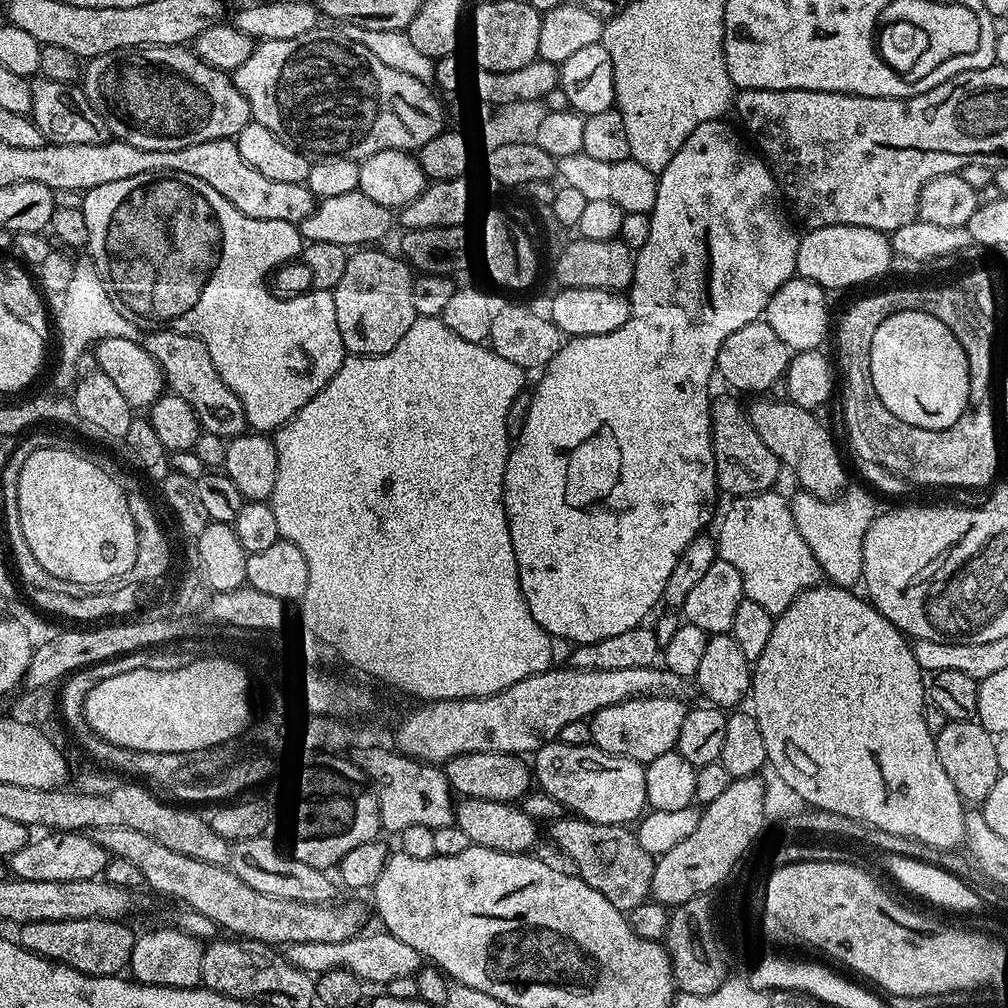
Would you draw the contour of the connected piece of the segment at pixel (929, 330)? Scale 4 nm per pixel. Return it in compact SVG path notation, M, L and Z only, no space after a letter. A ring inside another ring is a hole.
M928 312L890 314L870 342L870 374L882 406L902 422L926 430L946 430L970 408L968 355L958 338Z

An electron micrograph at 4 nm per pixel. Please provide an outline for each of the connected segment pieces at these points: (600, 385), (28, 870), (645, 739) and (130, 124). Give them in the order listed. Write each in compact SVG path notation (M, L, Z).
M723 119L702 122L702 126L698 126L698 130L694 130L694 134L690 134L690 138L686 138L686 142L682 142L682 150L678 150L678 154L674 154L674 158L670 158L670 162L658 174L657 201L654 202L650 213L650 235L646 237L646 246L642 246L635 253L636 265L634 266L634 278L632 279L632 287L630 289L632 309L630 310L630 318L626 322L626 326L622 326L610 334L602 334L601 336L573 336L565 339L561 343L558 354L554 354L552 361L539 373L539 376L541 376L540 381L536 384L536 393L533 394L532 401L528 404L528 413L525 414L524 425L520 428L520 441L517 444L515 441L511 445L508 453L508 461L506 462L506 470L504 471L504 508L508 515L508 529L510 530L510 538L514 546L514 558L518 566L520 589L526 598L528 609L534 618L534 622L538 622L538 626L542 626L542 630L546 630L549 636L555 638L557 641L569 640L569 645L572 646L602 642L604 638L614 638L614 634L626 634L626 630L641 627L647 621L644 619L648 615L650 615L649 617L653 615L652 607L656 603L657 605L661 603L663 591L666 590L666 580L673 573L674 565L678 563L678 558L682 558L682 550L686 550L686 546L690 546L693 538L701 535L705 531L704 524L711 522L712 511L716 508L718 489L716 487L716 463L714 462L714 450L712 449L712 402L710 391L708 392L708 383L711 382L712 376L714 380L714 377L717 375L716 359L718 358L718 350L722 350L722 342L726 342L726 338L730 338L730 334L734 334L734 330L742 330L742 326L761 319L766 306L770 302L770 298L774 298L776 291L787 280L793 279L796 276L796 259L798 258L800 236L798 232L795 232L788 225L788 220L784 217L783 210L780 209L780 204L782 205L782 193L776 187L776 179L772 177L772 171L769 170L767 163L755 151L752 151L753 153L747 152L740 145L739 138L732 133L731 126L724 123L725 121Z
M48 832L29 839L18 854L7 857L12 867L11 875L18 880L30 882L78 882L79 879L103 877L110 859L107 850L91 835L81 832Z
M637 698L614 706L606 706L590 717L592 743L606 754L625 756L648 765L654 758L673 751L686 704L680 698Z
M149 46L111 52L87 61L82 72L84 96L94 114L104 123L109 137L142 150L182 150L198 142L230 140L252 120L244 95L232 83L229 73L206 66L188 46Z

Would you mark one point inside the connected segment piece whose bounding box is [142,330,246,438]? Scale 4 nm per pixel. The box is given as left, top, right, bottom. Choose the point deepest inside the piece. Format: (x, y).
(185, 365)

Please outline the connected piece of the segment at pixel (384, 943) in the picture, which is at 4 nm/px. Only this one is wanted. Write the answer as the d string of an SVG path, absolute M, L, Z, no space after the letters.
M383 930L372 932L369 936L367 934L351 936L349 940L342 942L298 942L287 945L282 955L302 972L323 974L343 970L365 985L385 986L392 979L398 979L400 976L411 977L422 967L421 954L418 950L414 950L414 946L406 946L406 942L398 942L398 938Z

